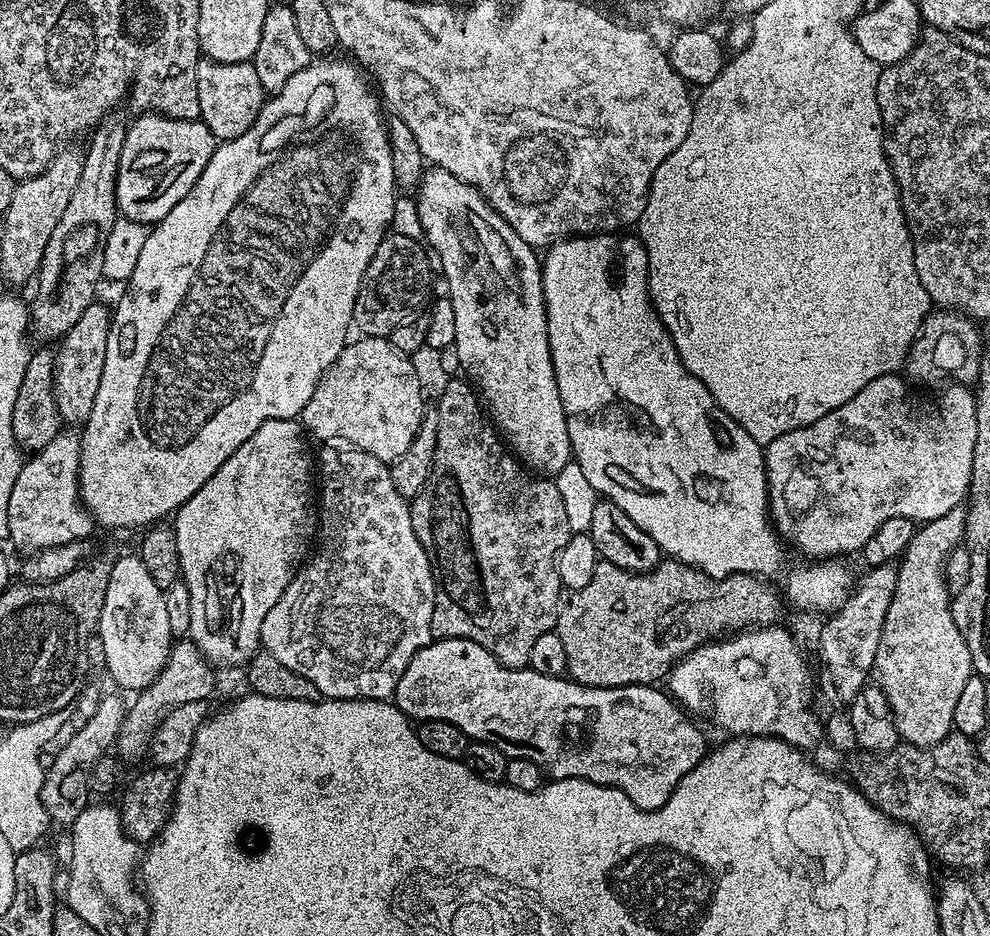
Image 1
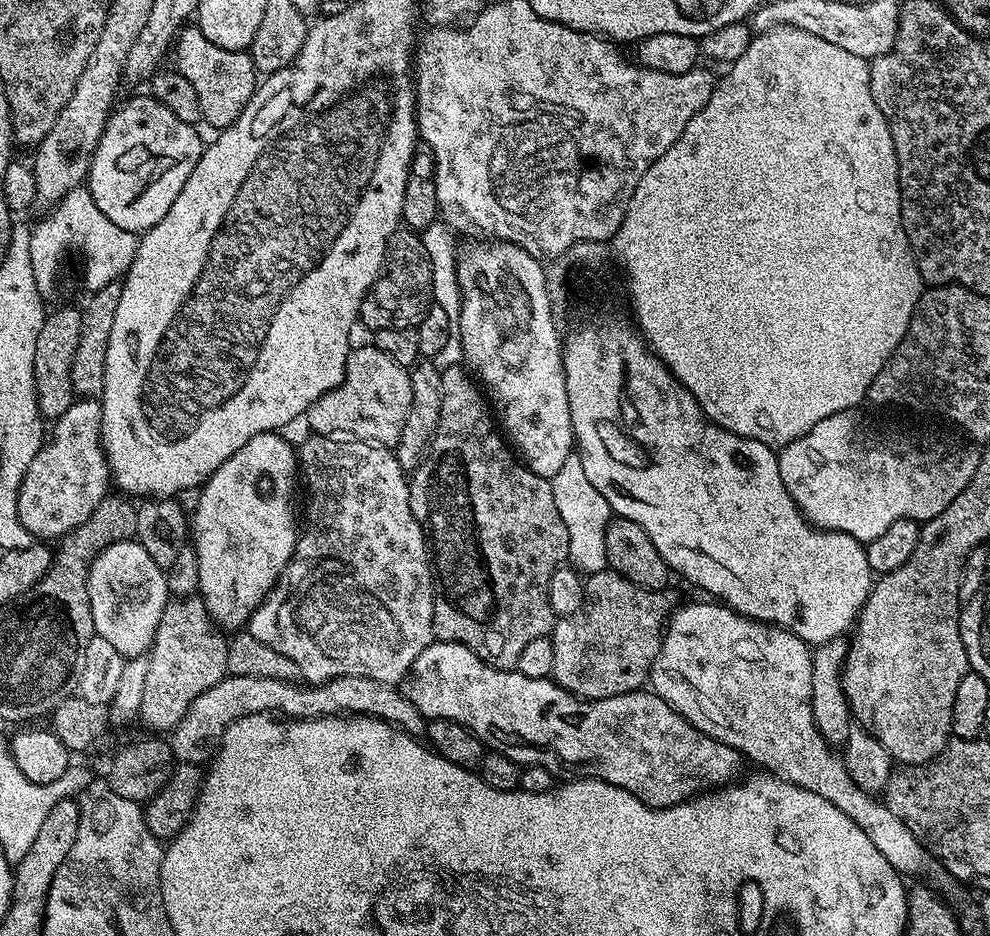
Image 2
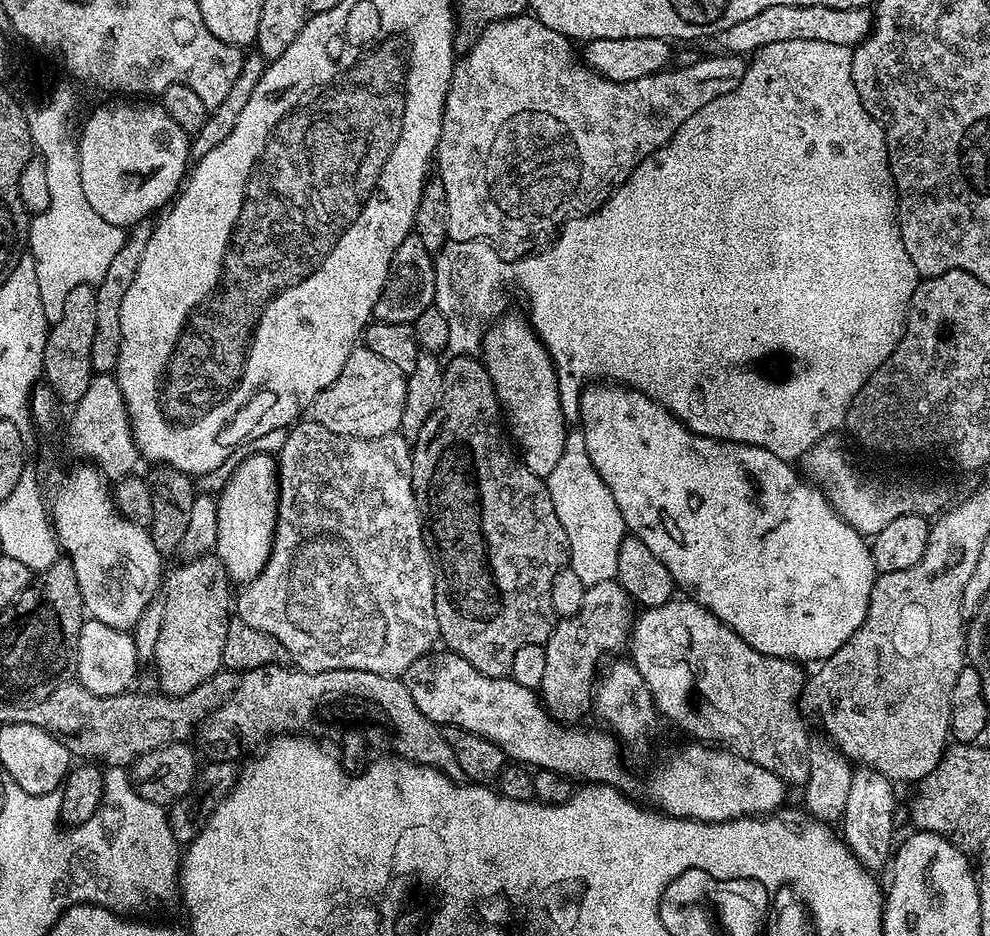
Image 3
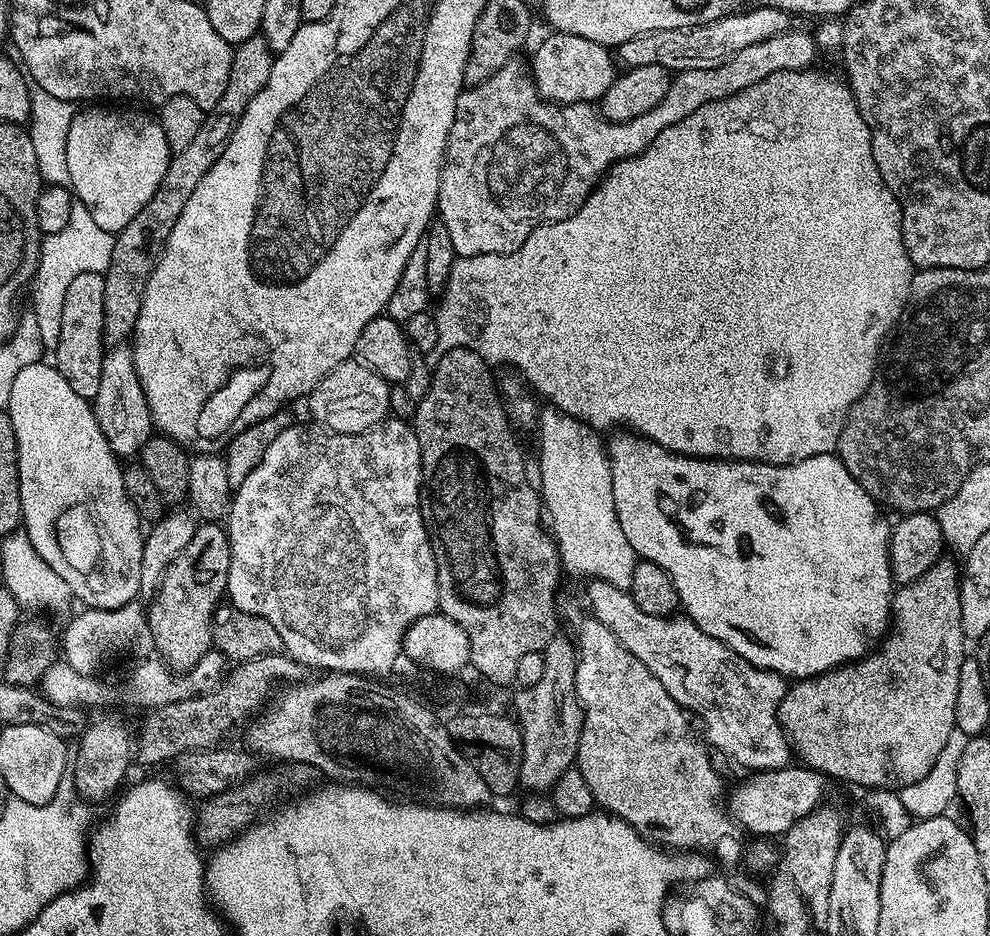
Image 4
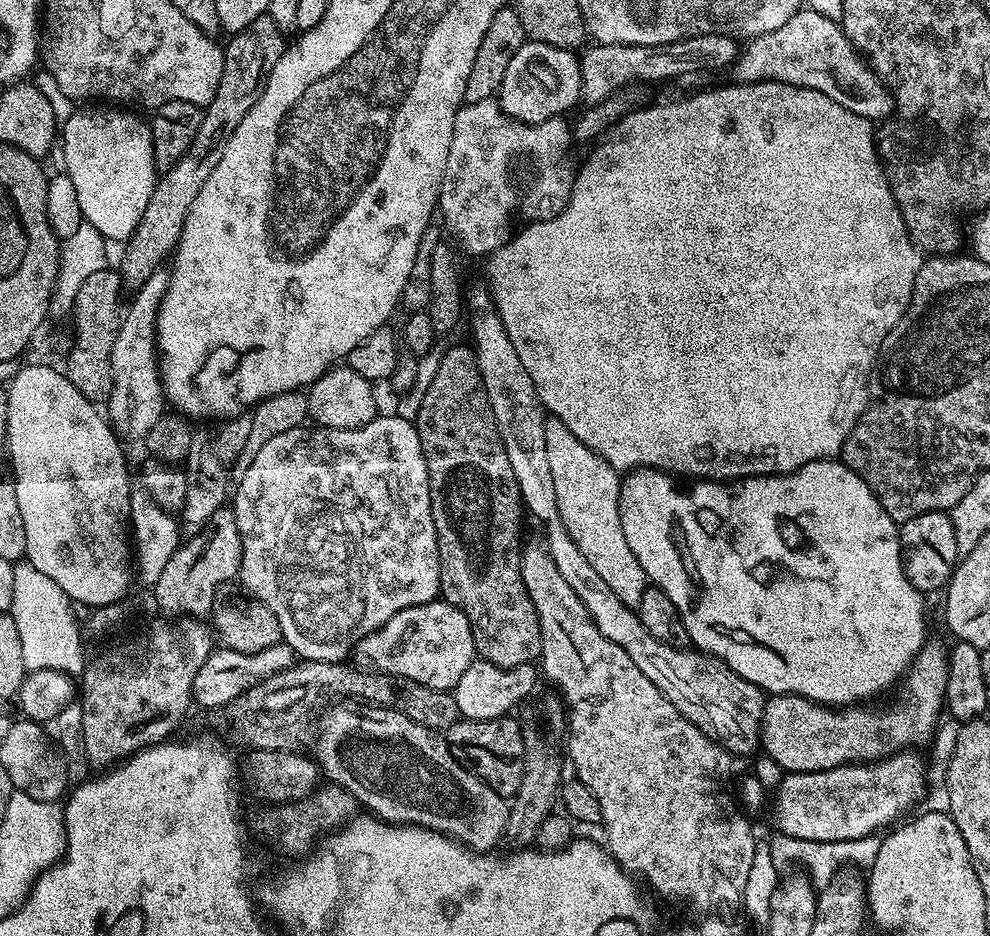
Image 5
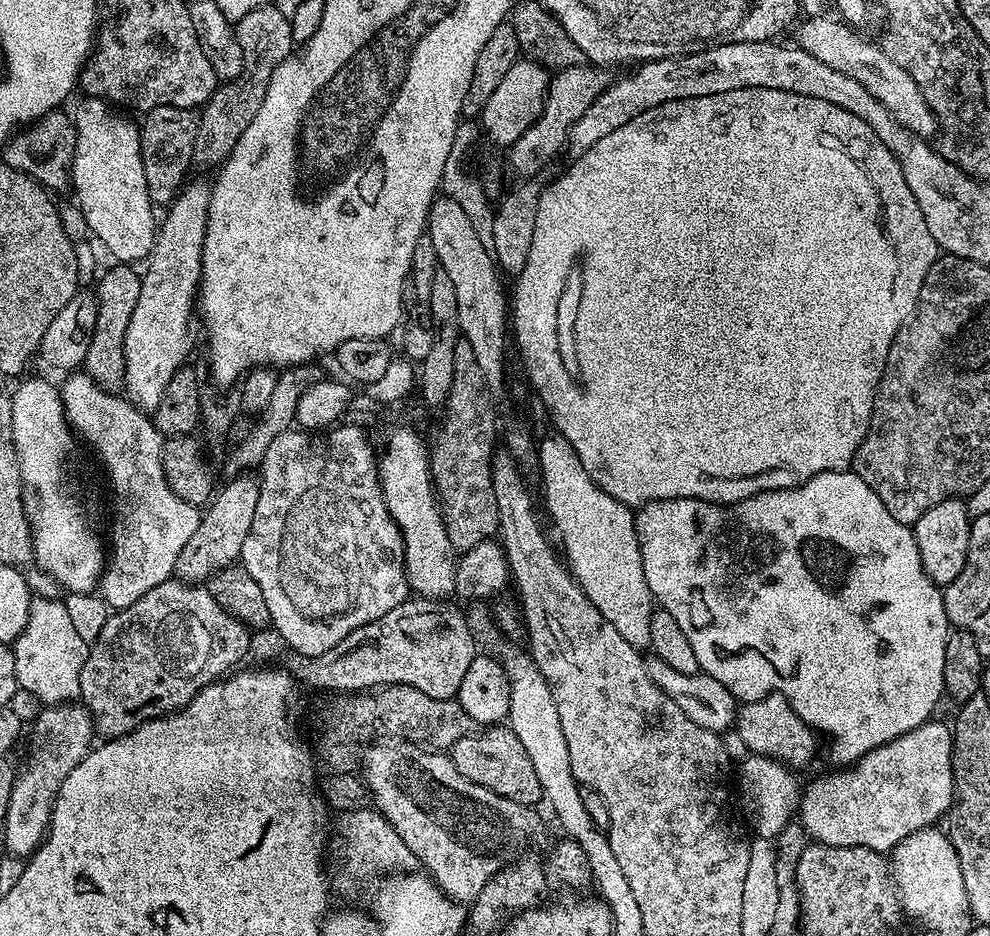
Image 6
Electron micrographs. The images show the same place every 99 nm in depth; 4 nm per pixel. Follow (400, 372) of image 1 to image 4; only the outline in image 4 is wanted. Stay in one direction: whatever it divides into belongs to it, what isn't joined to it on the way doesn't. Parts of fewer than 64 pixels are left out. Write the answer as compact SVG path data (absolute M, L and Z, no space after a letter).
M344 360L306 397L306 404L312 411L315 423L329 428L332 432L358 434L375 428L389 415L390 386L374 370L370 370L359 360Z

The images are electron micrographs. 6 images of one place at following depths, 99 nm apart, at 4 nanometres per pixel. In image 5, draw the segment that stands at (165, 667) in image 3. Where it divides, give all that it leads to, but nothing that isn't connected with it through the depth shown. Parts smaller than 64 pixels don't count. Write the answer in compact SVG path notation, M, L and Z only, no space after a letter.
M223 506L197 533L189 535L177 548L170 562L166 562L166 570L162 570L162 578L158 578L154 586L156 604L164 611L161 613L172 618L207 617L212 611L218 589L231 585L231 580L235 581L239 577L241 562L242 538L236 515L231 507Z

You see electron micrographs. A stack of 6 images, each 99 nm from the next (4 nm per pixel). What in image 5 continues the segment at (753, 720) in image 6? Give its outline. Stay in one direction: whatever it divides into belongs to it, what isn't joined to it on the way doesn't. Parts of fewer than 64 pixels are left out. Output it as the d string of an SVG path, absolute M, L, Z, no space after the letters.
M935 638L929 639L924 649L916 656L912 667L906 673L908 689L900 696L900 705L896 712L892 708L864 708L868 706L829 706L816 704L807 700L805 696L791 694L772 694L765 699L764 717L760 723L760 738L763 751L768 751L768 756L789 772L817 772L830 770L843 764L859 764L871 762L893 750L904 750L909 746L920 746L923 740L932 736L936 723L940 720L940 712L945 711L944 695L946 694L946 678L948 677L948 648L940 645Z

